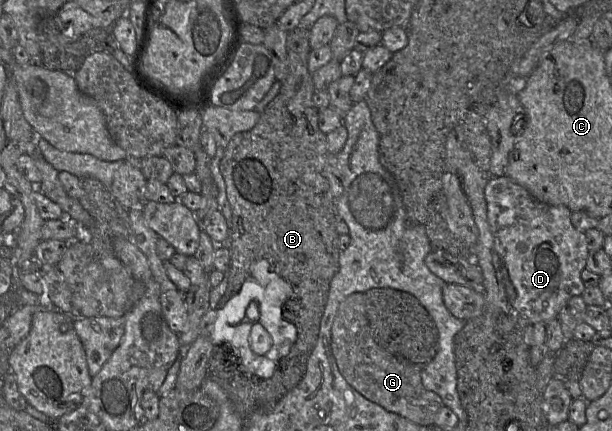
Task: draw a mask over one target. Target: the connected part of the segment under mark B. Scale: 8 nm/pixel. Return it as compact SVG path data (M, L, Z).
M298 26L288 32L286 49L287 75L280 82L279 93L263 109L258 123L250 131L239 132L232 137L220 161L220 170L225 180L227 198L232 210L232 228L228 287L219 302L218 309L240 292L251 266L264 259L269 262L272 271L288 281L292 287L292 295L282 306L282 316L297 329L297 338L289 353L279 360L270 378L247 375L230 346L223 349L221 345L214 345L208 363L208 376L222 387L237 410L245 414L271 409L305 376L309 357L319 338L330 284L339 270L339 255L342 252L337 248L339 234L336 230L338 215L336 204L338 201L334 201L329 182L324 176L328 155L327 137L319 129L318 109L314 106L312 98L315 89L308 70L308 55L311 50L309 30Z

